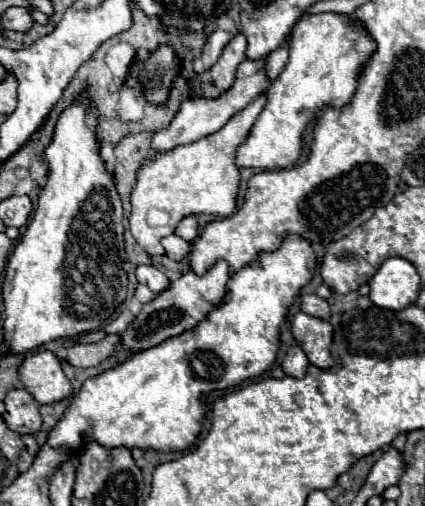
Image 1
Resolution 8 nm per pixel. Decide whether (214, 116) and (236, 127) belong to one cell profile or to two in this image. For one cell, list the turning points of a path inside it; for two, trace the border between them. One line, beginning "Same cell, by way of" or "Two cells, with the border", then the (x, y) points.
Two cells, with the border (187, 145), (212, 135), (216, 131), (220, 131), (238, 111), (245, 109), (246, 105), (249, 105), (259, 95)

